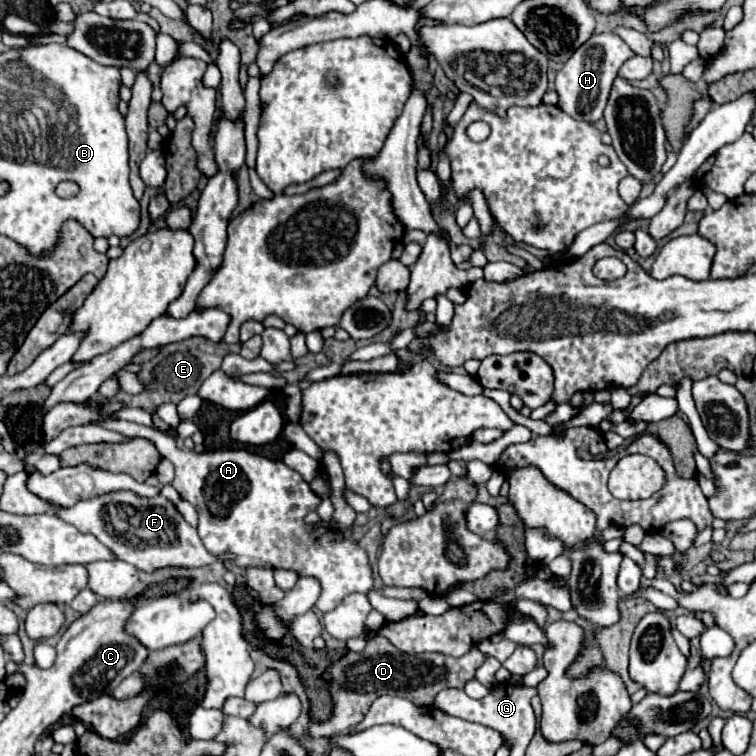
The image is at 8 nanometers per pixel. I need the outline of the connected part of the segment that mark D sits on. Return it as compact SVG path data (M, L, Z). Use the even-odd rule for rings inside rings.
M372 638L368 640L364 652L348 652L344 658L334 662L330 670L324 674L328 680L332 698L334 698L334 712L328 722L314 722L310 724L310 736L334 736L354 728L370 710L370 704L384 694L402 696L418 706L432 706L434 696L442 688L464 688L482 666L484 654L478 648L472 648L462 658L452 658L436 652L424 654L404 654L394 648L386 638Z

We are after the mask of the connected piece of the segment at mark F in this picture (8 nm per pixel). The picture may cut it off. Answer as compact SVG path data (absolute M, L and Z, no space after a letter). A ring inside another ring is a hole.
M110 492L94 500L82 500L70 510L58 508L56 514L62 520L74 524L80 532L90 532L92 536L96 536L102 544L106 544L106 548L110 548L110 552L114 552L118 560L134 564L138 570L144 572L152 572L164 566L196 568L214 564L216 560L230 560L230 552L226 552L226 556L210 556L196 528L192 528L162 496L140 500L132 492ZM104 516L122 516L122 520L130 522L130 530L112 530L108 522L104 522Z

